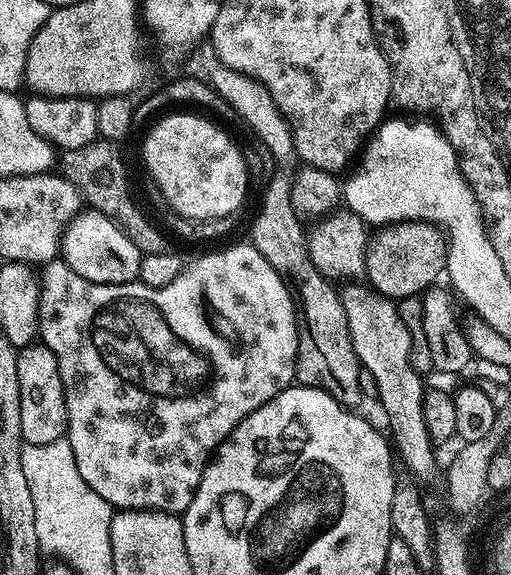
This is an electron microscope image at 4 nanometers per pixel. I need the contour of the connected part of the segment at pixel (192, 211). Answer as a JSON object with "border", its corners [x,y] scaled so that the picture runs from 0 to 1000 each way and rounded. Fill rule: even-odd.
{"border":[[[374,191],[342,193],[346,195],[337,202],[313,200],[286,224],[290,230],[280,243],[280,278],[288,283],[290,303],[303,311],[313,337],[327,346],[327,355],[344,377],[378,384],[458,377],[460,367],[474,358],[476,346],[483,341],[483,278],[476,273],[474,261],[452,245],[450,233],[440,224],[427,223],[417,210],[403,209],[397,202],[380,202],[374,197],[380,193]]]}

